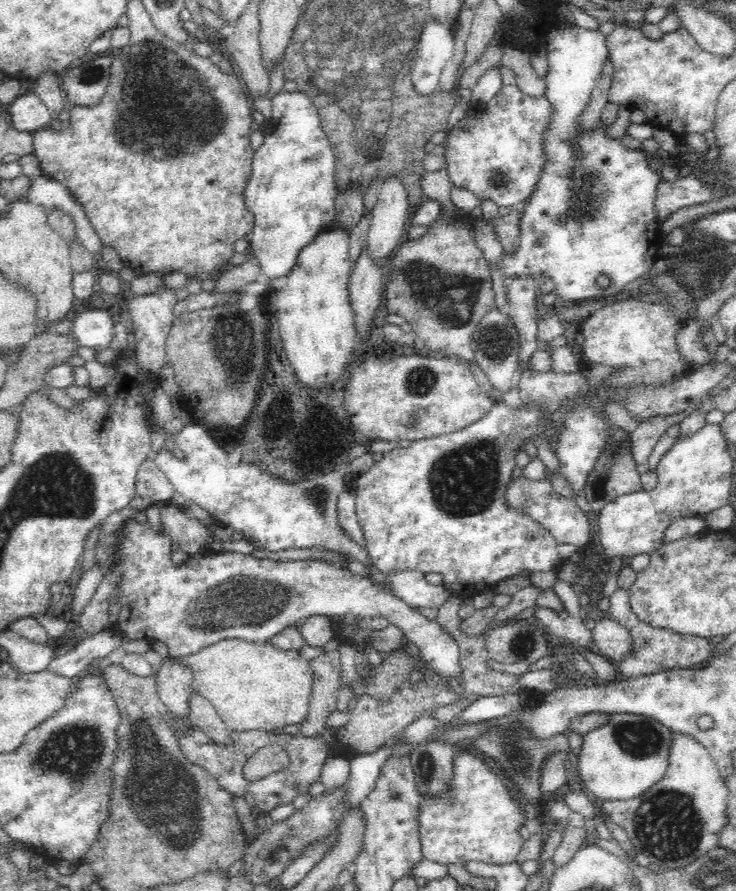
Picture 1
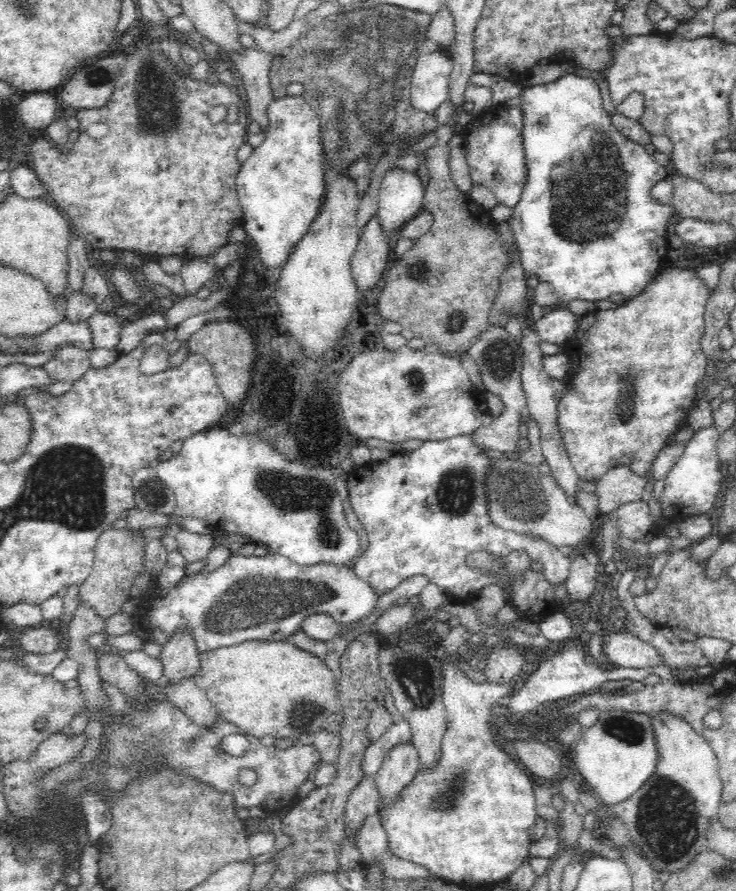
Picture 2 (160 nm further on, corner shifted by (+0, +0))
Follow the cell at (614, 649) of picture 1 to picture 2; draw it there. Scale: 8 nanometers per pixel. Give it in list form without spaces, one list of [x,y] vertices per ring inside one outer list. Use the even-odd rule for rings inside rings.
[[[623,629],[617,633],[603,635],[604,654],[622,668],[648,668],[648,666],[664,666],[664,657],[656,648],[641,638]]]

